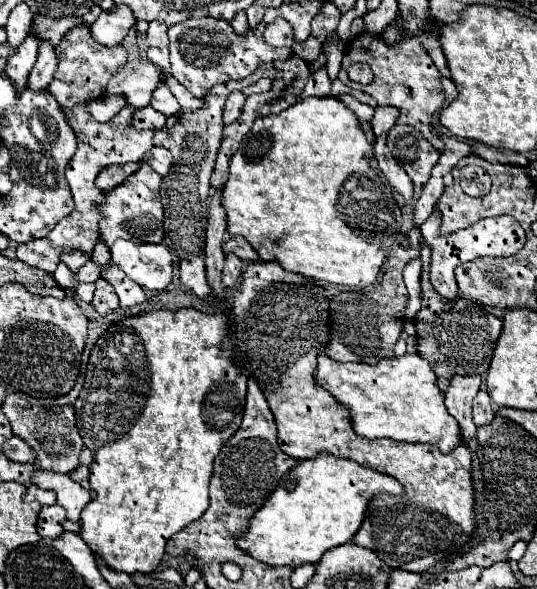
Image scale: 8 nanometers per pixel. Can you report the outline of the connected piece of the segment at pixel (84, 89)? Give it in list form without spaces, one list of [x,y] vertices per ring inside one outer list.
[[[87,23],[69,29],[69,33],[65,33],[61,43],[57,45],[55,53],[59,63],[57,63],[57,71],[53,73],[53,81],[49,83],[47,89],[49,93],[53,93],[53,97],[61,107],[73,107],[77,103],[89,103],[93,99],[103,97],[105,85],[115,75],[115,71],[127,61],[127,51],[123,45],[105,47],[93,41]]]

